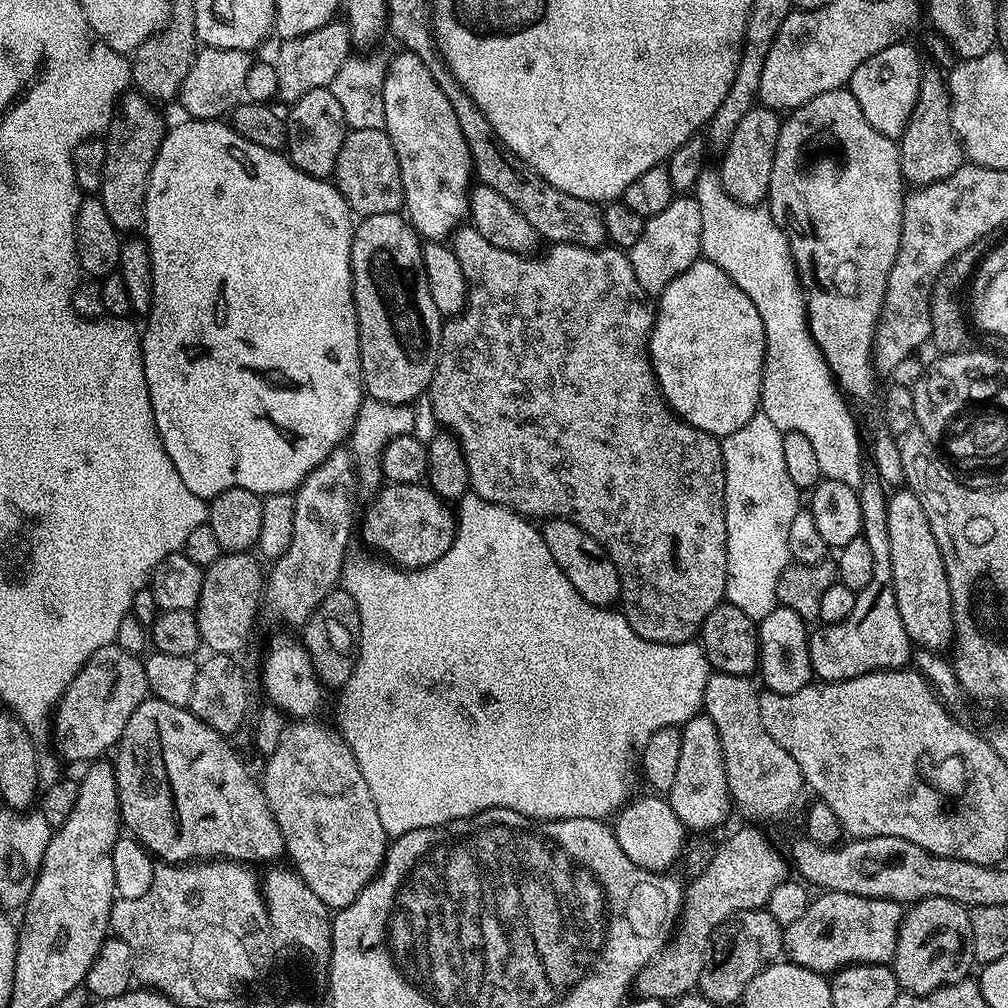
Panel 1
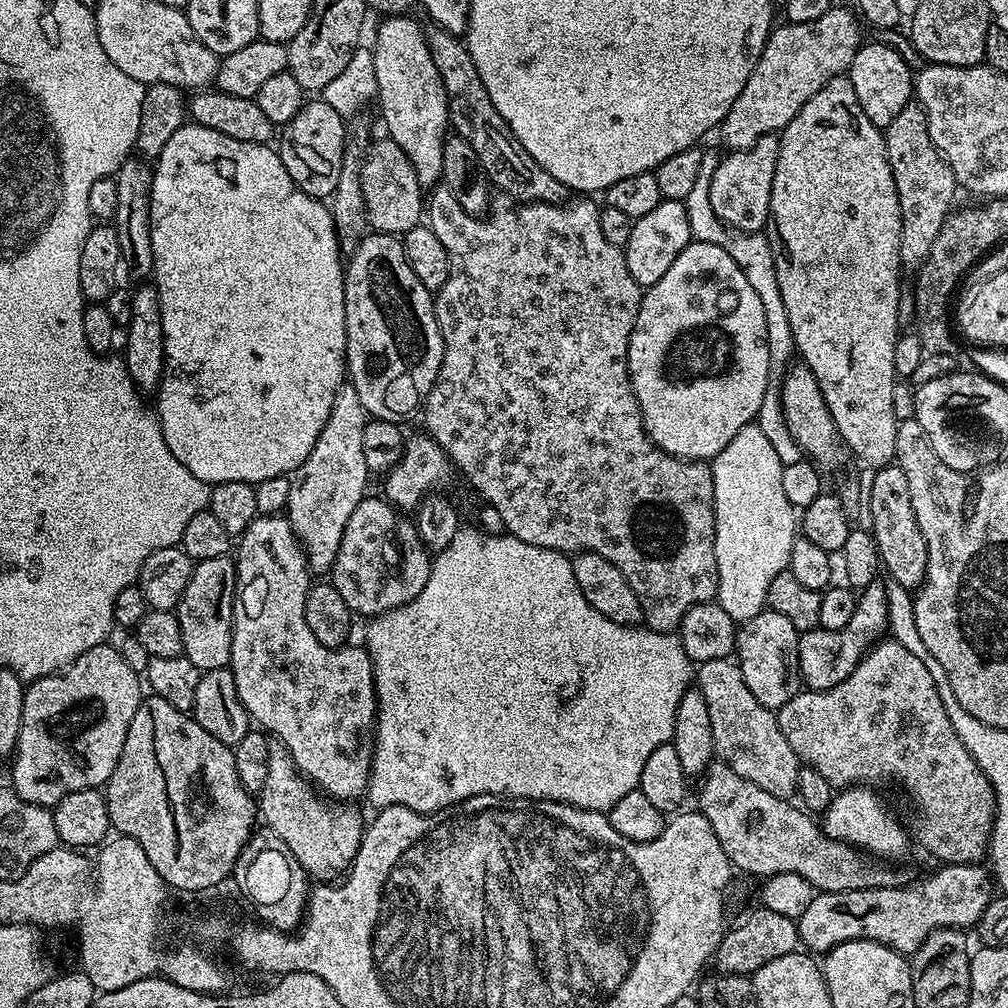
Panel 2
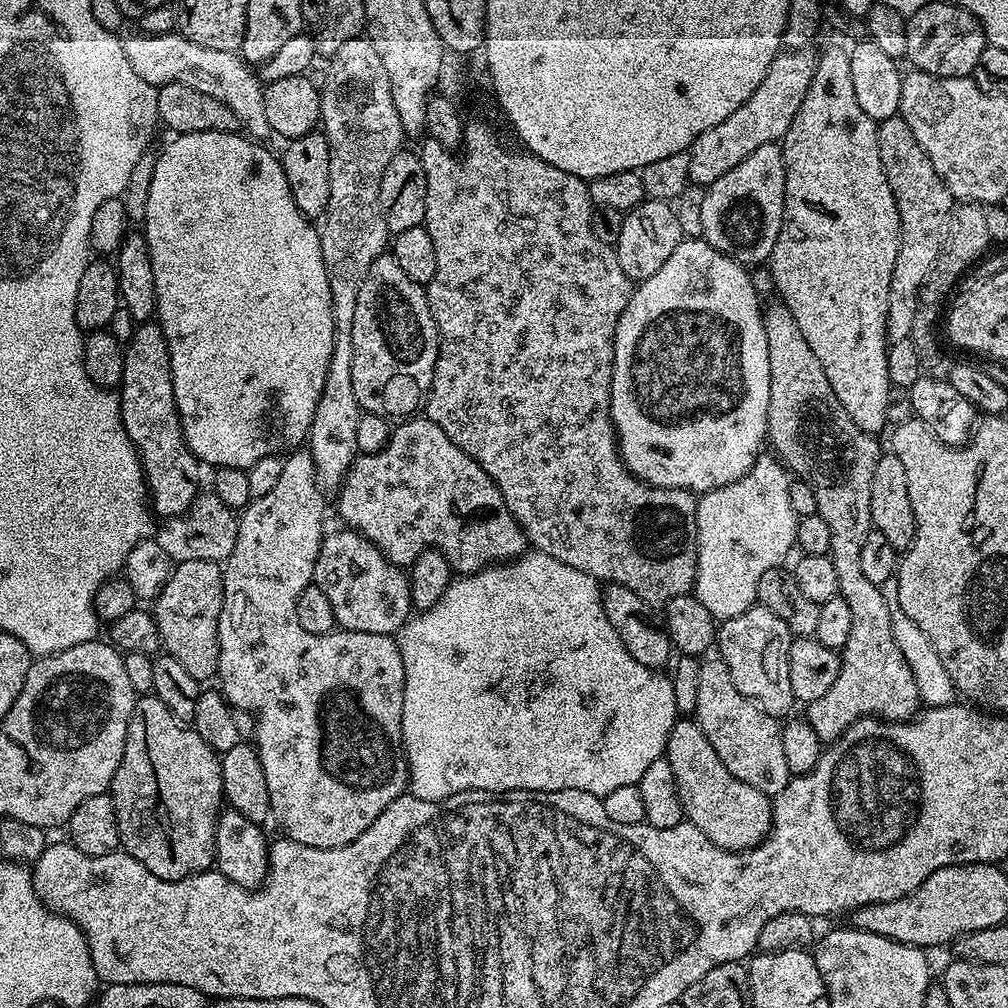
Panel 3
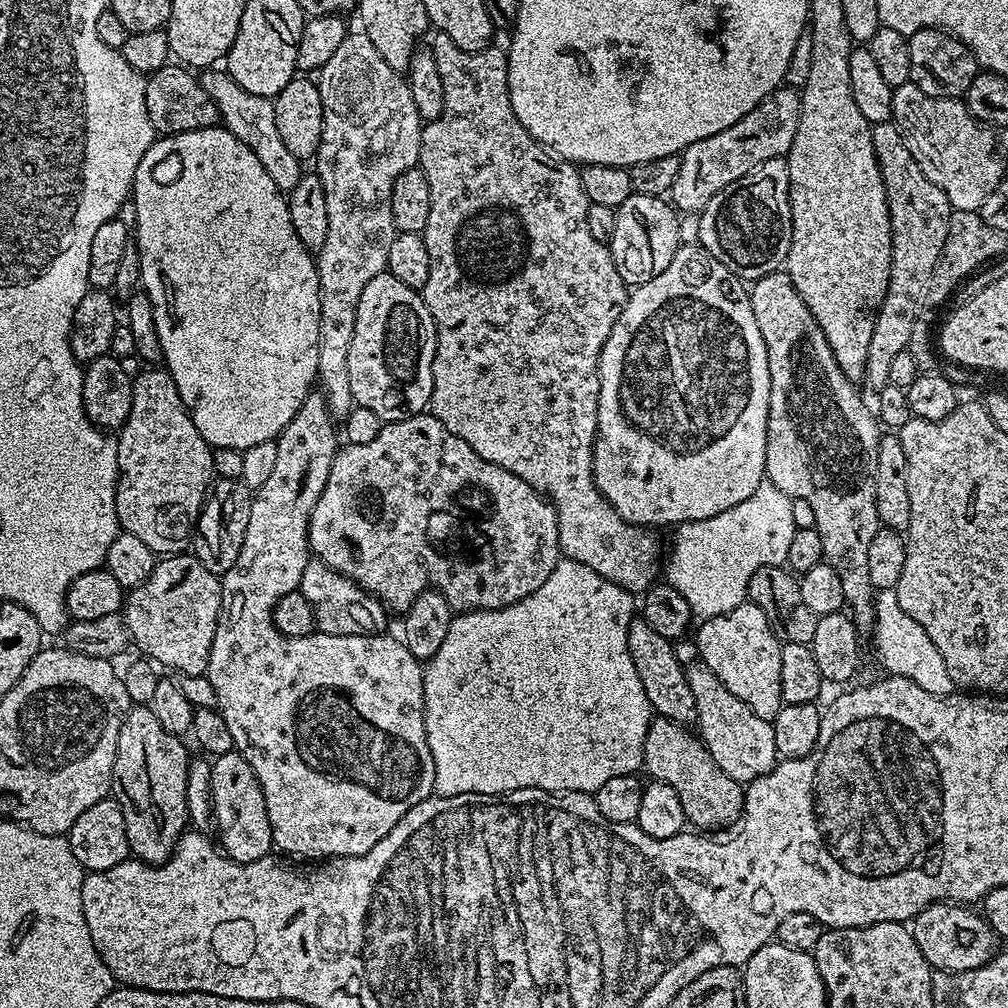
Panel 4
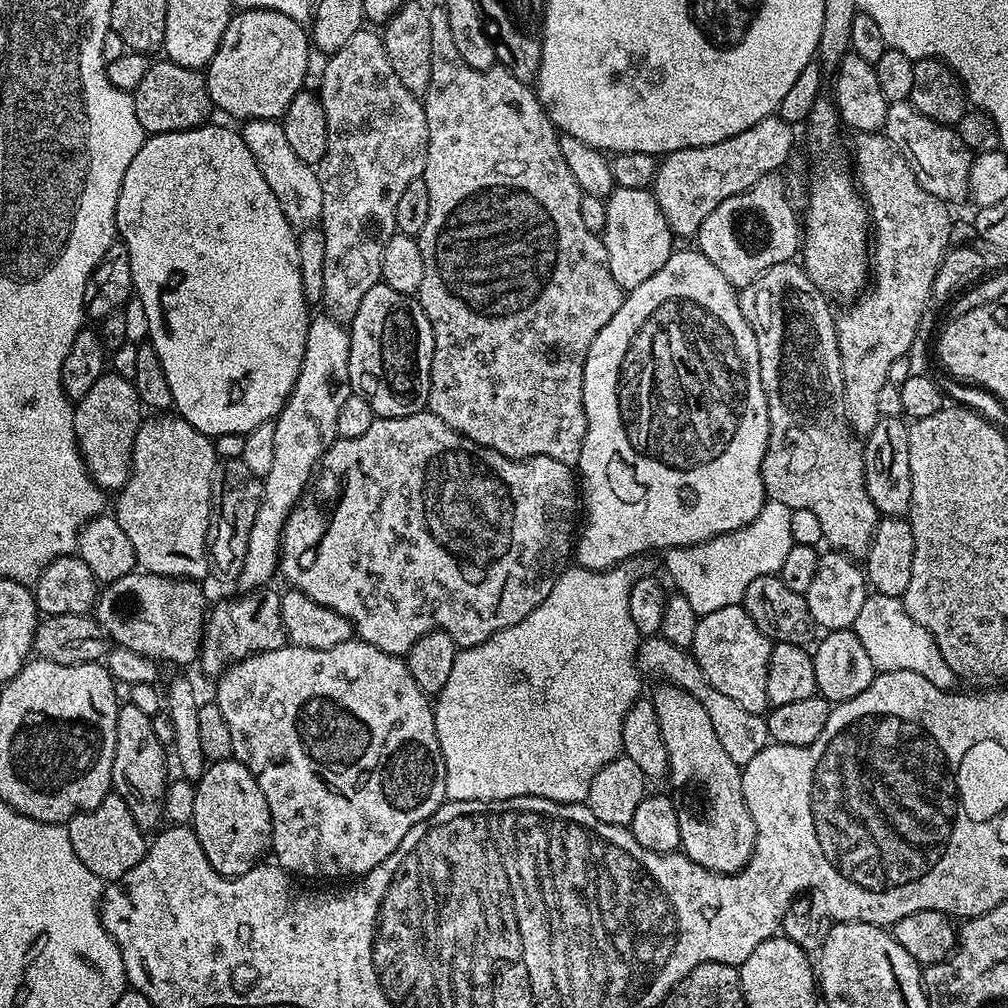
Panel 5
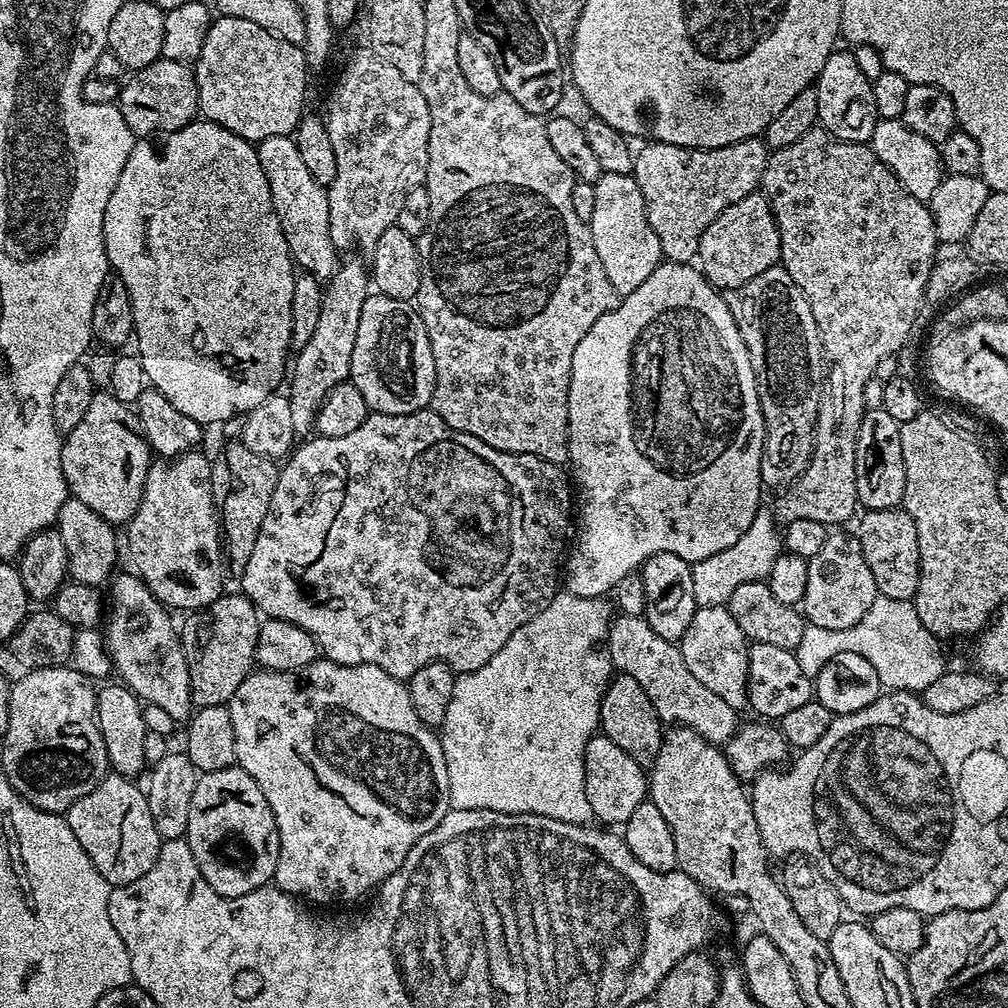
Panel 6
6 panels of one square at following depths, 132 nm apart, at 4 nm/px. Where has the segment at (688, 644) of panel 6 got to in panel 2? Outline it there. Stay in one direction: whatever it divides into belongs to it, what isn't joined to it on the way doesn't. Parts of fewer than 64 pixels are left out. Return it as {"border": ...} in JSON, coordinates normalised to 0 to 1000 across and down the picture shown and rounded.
{"border":[[[765,605],[748,609],[748,613],[737,616],[731,622],[728,654],[734,660],[736,673],[740,673],[740,681],[744,681],[744,688],[748,688],[756,700],[767,704],[775,702],[795,687],[793,636],[794,628],[790,626],[788,617]]]}

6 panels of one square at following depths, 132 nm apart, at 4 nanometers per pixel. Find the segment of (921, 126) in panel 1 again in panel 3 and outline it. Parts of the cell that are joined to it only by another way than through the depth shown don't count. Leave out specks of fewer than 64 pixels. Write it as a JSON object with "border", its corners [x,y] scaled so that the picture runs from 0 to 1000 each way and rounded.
{"border":[[[892,113],[872,120],[869,132],[871,133],[871,153],[875,165],[879,169],[879,177],[883,181],[883,188],[887,192],[887,200],[891,204],[891,216],[893,217],[893,243],[887,272],[883,272],[883,296],[879,308],[879,323],[882,338],[895,339],[904,334],[907,327],[907,315],[914,313],[913,294],[915,298],[915,287],[920,283],[923,268],[933,251],[933,244],[940,224],[940,214],[946,205],[946,195],[938,185],[938,181],[935,181],[931,169],[927,169],[923,157],[919,157],[919,149],[915,149],[915,145],[911,145],[911,137],[907,137],[907,129],[903,129],[903,125],[899,125],[899,121]]]}

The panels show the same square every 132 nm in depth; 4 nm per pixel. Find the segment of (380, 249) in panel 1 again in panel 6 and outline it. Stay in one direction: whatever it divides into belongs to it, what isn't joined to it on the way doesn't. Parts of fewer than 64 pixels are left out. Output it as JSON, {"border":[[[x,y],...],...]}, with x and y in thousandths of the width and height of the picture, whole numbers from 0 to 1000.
{"border":[[[367,292],[359,300],[355,335],[347,358],[347,380],[359,387],[363,403],[379,411],[407,411],[424,406],[433,382],[431,351],[416,309],[404,298]]]}

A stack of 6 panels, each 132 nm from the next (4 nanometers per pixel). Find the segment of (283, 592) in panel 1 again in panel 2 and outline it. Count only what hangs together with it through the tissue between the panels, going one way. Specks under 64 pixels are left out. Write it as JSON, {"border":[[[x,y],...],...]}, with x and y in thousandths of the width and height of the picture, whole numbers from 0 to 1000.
{"border":[[[347,383],[338,385],[327,415],[323,415],[323,423],[319,423],[319,431],[315,431],[315,438],[312,438],[312,446],[308,446],[308,454],[289,469],[284,511],[302,543],[306,563],[311,568],[328,568],[335,542],[339,542],[339,530],[343,530],[343,518],[347,518],[351,502],[355,502],[366,487],[367,469],[363,449],[359,447],[359,427],[366,416],[353,388]]]}

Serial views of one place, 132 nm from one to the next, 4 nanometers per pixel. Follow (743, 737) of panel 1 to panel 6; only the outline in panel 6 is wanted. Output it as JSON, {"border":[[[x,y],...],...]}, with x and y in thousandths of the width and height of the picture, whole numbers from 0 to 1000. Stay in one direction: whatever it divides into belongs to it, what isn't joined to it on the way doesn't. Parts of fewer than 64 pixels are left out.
{"border":[[[612,610],[603,622],[602,640],[608,664],[632,675],[633,681],[641,685],[645,700],[649,700],[653,712],[660,719],[688,722],[692,728],[696,728],[696,732],[711,740],[721,739],[730,729],[731,703],[716,696],[712,688],[700,685],[700,681],[696,681],[696,677],[692,677],[692,673],[685,669],[681,653],[677,653],[674,642],[668,636],[649,629],[638,611]]]}

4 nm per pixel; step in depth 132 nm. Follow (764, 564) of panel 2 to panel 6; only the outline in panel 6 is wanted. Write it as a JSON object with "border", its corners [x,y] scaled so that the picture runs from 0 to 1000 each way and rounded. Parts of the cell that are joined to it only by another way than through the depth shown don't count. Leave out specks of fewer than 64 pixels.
{"border":[[[755,502],[750,508],[748,518],[728,538],[728,542],[720,542],[720,546],[712,546],[712,550],[704,550],[704,554],[696,554],[687,560],[688,573],[688,593],[696,603],[721,600],[724,589],[732,585],[732,581],[740,581],[740,577],[749,575],[761,576],[764,562],[768,562],[768,554],[772,554],[776,547],[776,528],[767,505]]]}

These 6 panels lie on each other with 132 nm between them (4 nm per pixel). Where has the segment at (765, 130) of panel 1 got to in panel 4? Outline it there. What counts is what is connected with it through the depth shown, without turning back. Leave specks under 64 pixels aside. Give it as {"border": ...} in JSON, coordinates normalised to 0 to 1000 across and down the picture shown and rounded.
{"border":[[[779,156],[764,157],[764,161],[756,161],[756,165],[748,165],[740,177],[732,177],[732,181],[724,181],[720,188],[712,188],[698,207],[692,211],[694,215],[694,245],[699,246],[705,254],[712,256],[716,264],[720,264],[729,274],[739,280],[755,278],[760,272],[771,269],[781,259],[786,235],[786,209],[784,208],[784,173]]]}

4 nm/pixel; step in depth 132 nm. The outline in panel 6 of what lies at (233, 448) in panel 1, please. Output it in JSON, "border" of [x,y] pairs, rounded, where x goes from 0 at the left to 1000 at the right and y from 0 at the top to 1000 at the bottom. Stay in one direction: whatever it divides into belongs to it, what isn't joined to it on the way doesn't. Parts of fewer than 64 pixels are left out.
{"border":[[[195,117],[189,123],[181,125],[181,129],[166,132],[164,139],[167,140],[160,151],[154,151],[147,144],[150,142],[136,141],[131,147],[129,157],[125,157],[121,173],[117,177],[117,185],[113,185],[109,200],[105,200],[103,243],[108,263],[113,267],[114,273],[121,276],[129,292],[133,341],[135,337],[136,345],[134,348],[141,363],[145,363],[148,382],[156,385],[165,395],[169,395],[172,403],[181,407],[185,415],[192,415],[192,419],[200,423],[217,423],[224,415],[242,413],[252,407],[279,384],[288,361],[288,308],[292,300],[292,280],[296,270],[286,247],[284,232],[278,223],[278,214],[272,208],[268,181],[264,181],[264,173],[260,173],[260,161],[256,161],[254,143],[251,140],[241,139],[236,133],[201,117]]]}

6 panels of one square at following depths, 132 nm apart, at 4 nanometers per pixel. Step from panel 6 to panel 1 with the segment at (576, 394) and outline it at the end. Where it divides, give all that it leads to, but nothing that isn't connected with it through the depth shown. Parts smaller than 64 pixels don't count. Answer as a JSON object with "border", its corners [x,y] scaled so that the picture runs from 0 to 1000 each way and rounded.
{"border":[[[697,256],[689,258],[685,268],[673,272],[673,276],[669,276],[669,280],[665,280],[665,284],[661,284],[661,288],[654,291],[653,298],[655,303],[652,301],[649,306],[647,334],[643,336],[643,354],[647,357],[647,366],[660,399],[676,417],[692,427],[711,435],[728,431],[728,427],[740,423],[740,419],[744,419],[746,412],[754,405],[754,372],[758,370],[758,328],[756,315],[752,315],[752,308],[748,308],[748,300],[744,300],[744,296],[740,296],[740,292],[736,292],[730,281],[716,267],[708,264],[708,260]]]}

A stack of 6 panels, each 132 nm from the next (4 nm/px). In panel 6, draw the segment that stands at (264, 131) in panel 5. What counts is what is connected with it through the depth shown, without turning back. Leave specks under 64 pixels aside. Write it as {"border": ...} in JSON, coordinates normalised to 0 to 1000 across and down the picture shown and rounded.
{"border":[[[290,135],[259,139],[254,143],[254,152],[256,161],[260,161],[260,173],[264,173],[264,181],[268,181],[272,208],[278,214],[278,223],[284,232],[291,259],[314,278],[323,280],[333,271],[335,247],[327,236],[327,204],[322,184],[312,181],[308,169],[304,169],[300,162]]]}

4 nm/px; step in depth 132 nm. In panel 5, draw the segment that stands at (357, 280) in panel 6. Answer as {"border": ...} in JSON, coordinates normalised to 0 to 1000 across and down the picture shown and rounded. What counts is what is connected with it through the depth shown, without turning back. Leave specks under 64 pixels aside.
{"border":[[[311,313],[306,318],[304,347],[292,387],[272,418],[272,458],[268,461],[268,470],[260,474],[262,489],[256,510],[252,510],[252,522],[248,522],[244,558],[240,558],[240,569],[236,576],[239,584],[249,585],[265,580],[269,576],[266,574],[275,570],[286,512],[303,491],[317,455],[335,436],[335,407],[339,407],[339,399],[350,392],[345,366],[348,338],[346,326],[330,313]]]}

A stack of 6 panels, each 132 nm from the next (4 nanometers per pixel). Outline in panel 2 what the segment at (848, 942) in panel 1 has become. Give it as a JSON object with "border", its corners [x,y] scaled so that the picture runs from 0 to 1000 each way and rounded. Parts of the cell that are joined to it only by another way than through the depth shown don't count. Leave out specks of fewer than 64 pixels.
{"border":[[[937,857],[925,865],[921,873],[891,881],[852,881],[842,885],[815,885],[807,888],[804,899],[790,913],[794,937],[803,945],[816,946],[828,937],[844,933],[866,933],[875,938],[883,938],[889,944],[904,946],[922,927],[932,921],[963,922],[974,911],[978,899],[986,892],[986,873],[979,860],[967,857]]]}

